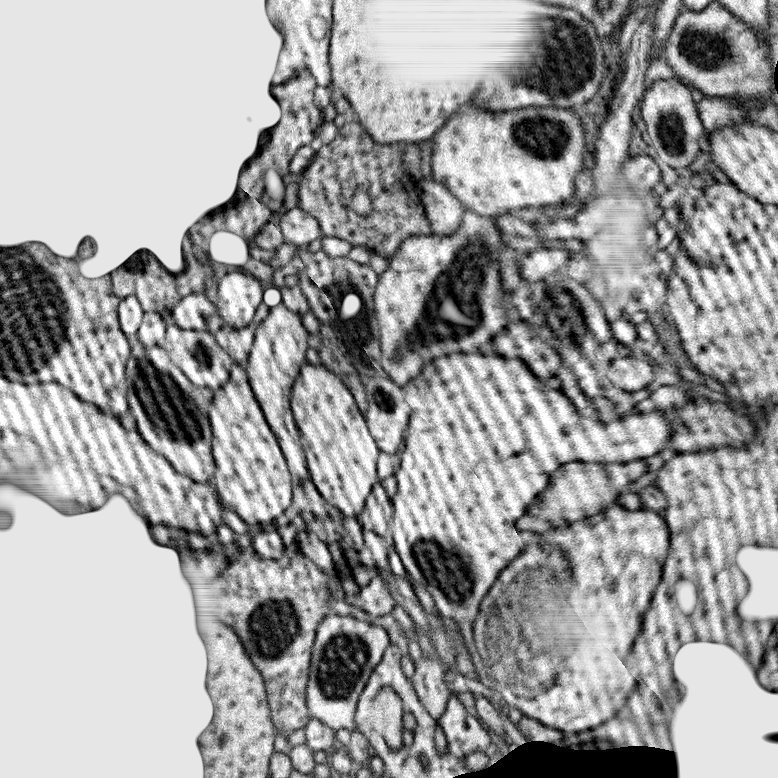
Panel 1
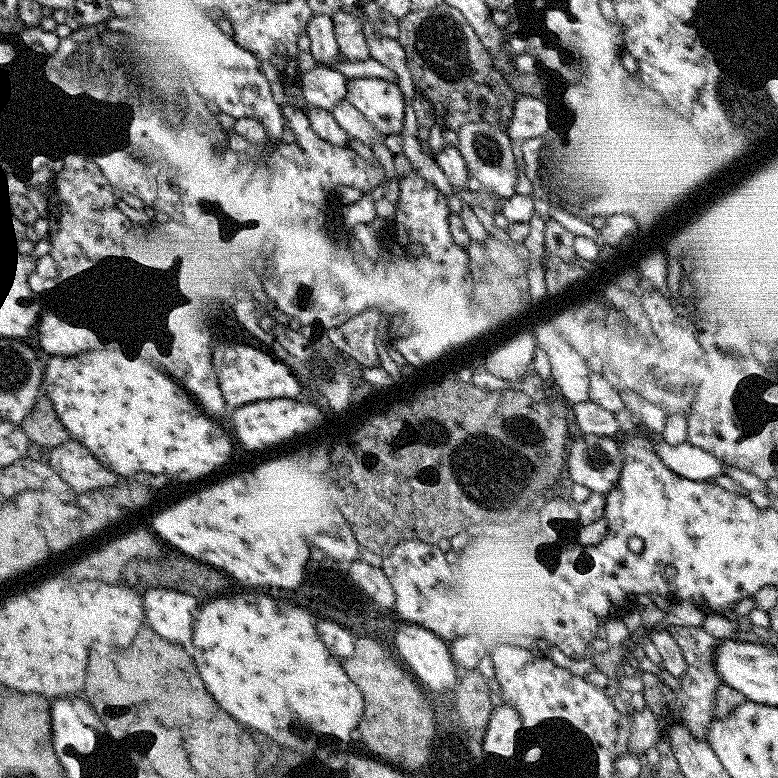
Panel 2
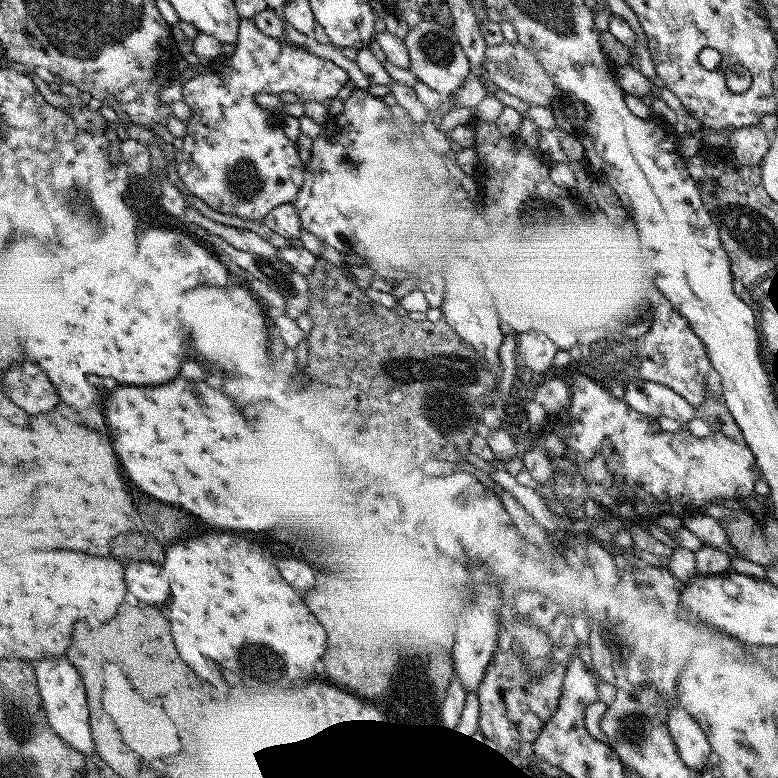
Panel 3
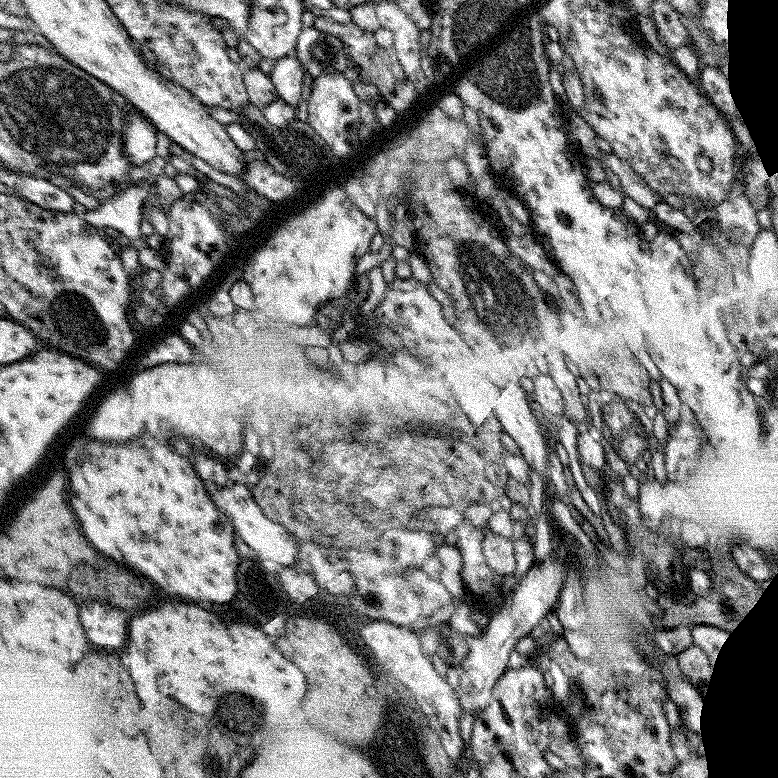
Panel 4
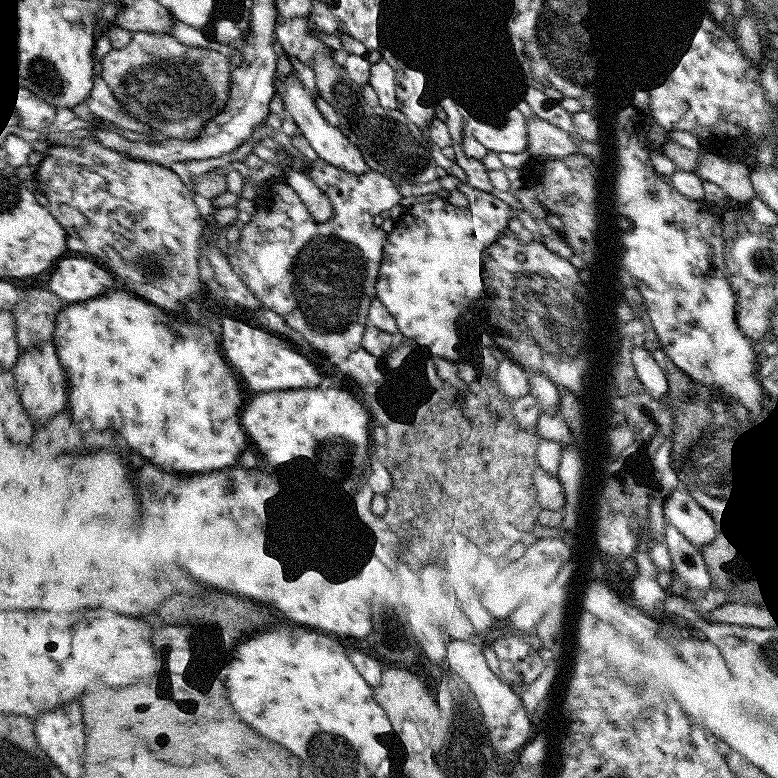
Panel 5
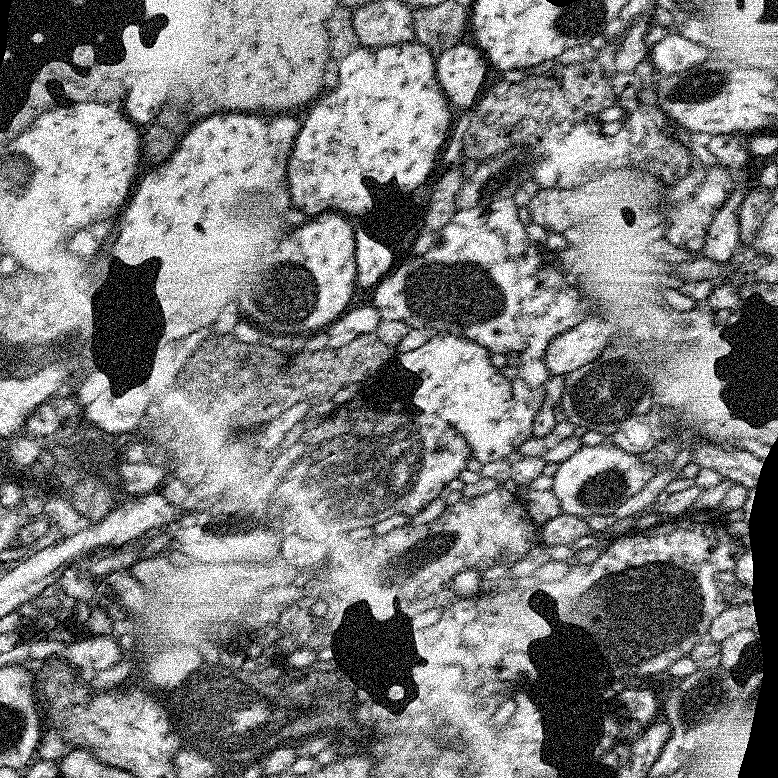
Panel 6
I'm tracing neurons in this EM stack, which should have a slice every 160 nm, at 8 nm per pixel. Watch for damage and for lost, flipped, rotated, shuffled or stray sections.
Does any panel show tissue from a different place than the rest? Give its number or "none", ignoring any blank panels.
1

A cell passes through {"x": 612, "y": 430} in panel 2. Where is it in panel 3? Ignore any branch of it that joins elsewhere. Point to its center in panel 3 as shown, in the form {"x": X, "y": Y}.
{"x": 537, "y": 351}

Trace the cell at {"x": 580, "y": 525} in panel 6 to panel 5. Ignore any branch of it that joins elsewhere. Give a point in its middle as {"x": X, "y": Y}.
{"x": 550, "y": 143}

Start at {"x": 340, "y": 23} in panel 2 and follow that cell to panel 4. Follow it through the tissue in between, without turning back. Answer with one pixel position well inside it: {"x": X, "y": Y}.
{"x": 288, "y": 75}

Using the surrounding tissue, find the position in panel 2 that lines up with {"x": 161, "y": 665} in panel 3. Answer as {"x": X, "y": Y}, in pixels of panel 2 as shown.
{"x": 185, "y": 698}

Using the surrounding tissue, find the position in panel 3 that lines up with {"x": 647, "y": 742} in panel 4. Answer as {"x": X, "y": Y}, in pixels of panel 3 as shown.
{"x": 675, "y": 662}

